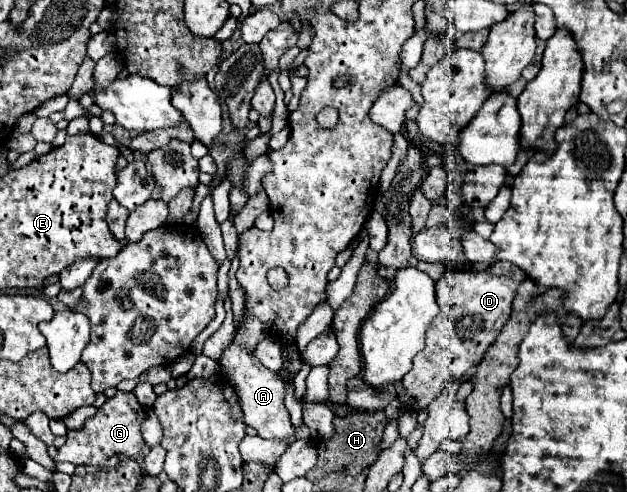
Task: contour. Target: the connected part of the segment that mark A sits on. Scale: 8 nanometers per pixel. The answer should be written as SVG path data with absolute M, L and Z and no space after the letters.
M244 312L242 322L234 330L232 342L228 344L228 348L224 348L218 364L222 366L224 376L234 386L242 402L242 410L246 414L246 425L254 426L258 430L258 436L262 438L286 438L294 434L294 428L292 428L288 410L284 408L284 380L276 372L262 366L254 354L254 348L264 338L266 338L266 326L258 318Z

